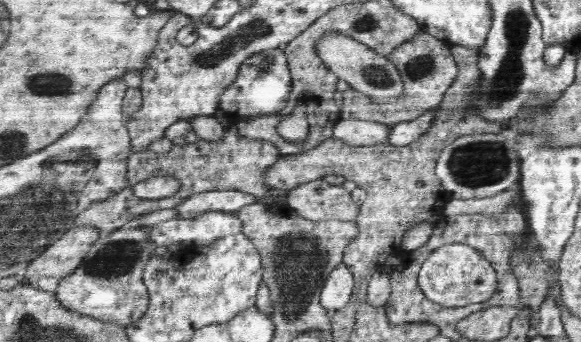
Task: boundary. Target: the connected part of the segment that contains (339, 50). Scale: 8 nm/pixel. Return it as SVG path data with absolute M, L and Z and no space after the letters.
M327 32L321 39L316 47L318 59L325 63L338 79L345 80L351 88L366 94L377 104L397 102L397 98L403 92L403 79L397 67L387 57L375 53L361 42L356 42L338 32Z

